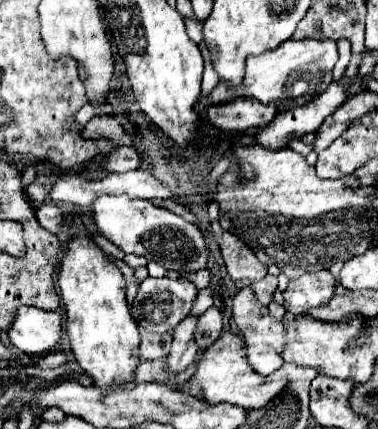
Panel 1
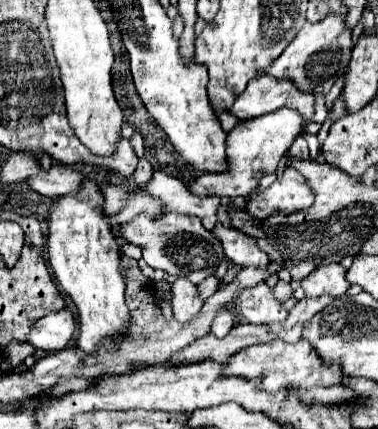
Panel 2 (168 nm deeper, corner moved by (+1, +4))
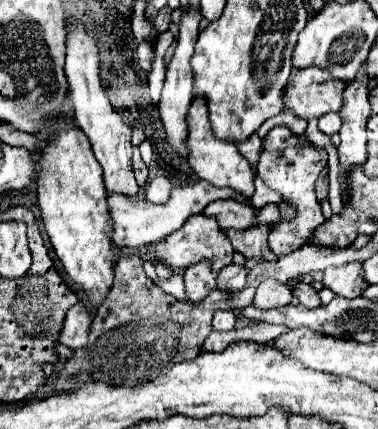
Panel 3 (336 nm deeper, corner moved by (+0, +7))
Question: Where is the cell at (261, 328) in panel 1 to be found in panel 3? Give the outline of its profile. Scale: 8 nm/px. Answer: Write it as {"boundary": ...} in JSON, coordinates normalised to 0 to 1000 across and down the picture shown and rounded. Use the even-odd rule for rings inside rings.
{"boundary":[[[698,653],[683,667],[683,681],[672,690],[672,713],[688,723],[714,723],[735,713],[762,713],[772,704],[772,671],[757,657],[741,653]]]}

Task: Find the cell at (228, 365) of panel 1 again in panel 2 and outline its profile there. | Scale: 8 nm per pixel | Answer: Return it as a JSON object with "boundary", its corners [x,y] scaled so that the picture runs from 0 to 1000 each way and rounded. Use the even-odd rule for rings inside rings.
{"boundary":[[[722,790],[712,800],[664,804],[648,809],[606,832],[606,841],[590,851],[590,879],[638,879],[638,883],[685,883],[685,902],[712,911],[717,921],[743,911],[749,902],[780,907],[780,916],[802,935],[844,935],[854,944],[876,944],[892,935],[934,935],[944,921],[929,907],[897,902],[897,888],[907,883],[892,851],[865,851],[844,837],[844,828],[828,818],[828,809],[796,790],[786,800],[754,800],[743,790]]]}

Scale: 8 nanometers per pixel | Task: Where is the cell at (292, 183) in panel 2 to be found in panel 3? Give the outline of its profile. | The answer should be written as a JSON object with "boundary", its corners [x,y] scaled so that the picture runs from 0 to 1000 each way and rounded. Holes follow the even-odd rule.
{"boundary":[[[725,294],[704,312],[698,354],[688,359],[688,378],[683,378],[677,401],[683,401],[683,410],[693,410],[693,420],[698,420],[698,429],[709,438],[741,448],[746,462],[767,466],[788,485],[788,503],[772,517],[741,513],[735,522],[720,527],[720,536],[714,536],[714,573],[725,583],[725,592],[735,587],[735,597],[757,597],[757,592],[799,578],[804,569],[815,569],[831,531],[841,531],[841,522],[862,517],[862,508],[857,508],[857,499],[847,490],[847,476],[836,471],[836,452],[831,452],[831,424],[836,424],[847,396],[862,382],[868,382],[862,350],[836,345],[815,326],[788,322],[767,298]]]}

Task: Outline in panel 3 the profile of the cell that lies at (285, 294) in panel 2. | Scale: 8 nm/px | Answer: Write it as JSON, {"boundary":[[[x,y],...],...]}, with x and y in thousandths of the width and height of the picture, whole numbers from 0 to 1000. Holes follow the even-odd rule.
{"boundary":[[[794,662],[778,685],[788,690],[794,709],[804,709],[810,718],[841,718],[847,713],[847,690],[841,690],[841,676],[815,667],[815,662]]]}

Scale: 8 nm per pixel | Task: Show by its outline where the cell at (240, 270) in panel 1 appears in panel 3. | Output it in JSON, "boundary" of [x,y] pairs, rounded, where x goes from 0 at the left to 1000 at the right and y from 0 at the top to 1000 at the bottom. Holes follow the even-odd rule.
{"boundary":[[[683,522],[661,536],[598,536],[619,583],[630,583],[635,592],[646,592],[651,601],[698,601],[709,611],[730,606],[730,592],[720,587],[714,569],[709,569],[709,541],[714,541],[714,522]]]}

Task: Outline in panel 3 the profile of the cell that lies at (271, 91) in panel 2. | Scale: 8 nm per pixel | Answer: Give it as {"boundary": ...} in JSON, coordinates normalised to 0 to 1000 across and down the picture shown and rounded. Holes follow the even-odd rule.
{"boundary":[[[778,159],[772,191],[751,219],[751,242],[804,280],[905,256],[905,210],[926,196],[884,186],[873,168],[847,168],[847,159]]]}

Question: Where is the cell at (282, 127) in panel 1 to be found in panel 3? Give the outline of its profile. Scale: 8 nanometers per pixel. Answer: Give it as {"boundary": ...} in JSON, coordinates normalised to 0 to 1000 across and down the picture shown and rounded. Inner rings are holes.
{"boundary":[[[513,424],[513,429],[492,429],[492,434],[466,434],[455,438],[450,466],[444,476],[423,480],[423,476],[402,476],[381,462],[370,462],[365,471],[349,471],[333,457],[286,457],[286,485],[291,485],[291,508],[296,508],[296,564],[312,578],[360,578],[360,573],[386,573],[386,569],[407,569],[429,555],[439,555],[450,541],[466,541],[471,531],[481,531],[481,522],[492,522],[492,513],[503,503],[534,499],[540,485],[550,476],[561,476],[566,466],[598,466],[614,462],[619,448],[608,438],[566,438],[556,429]]]}

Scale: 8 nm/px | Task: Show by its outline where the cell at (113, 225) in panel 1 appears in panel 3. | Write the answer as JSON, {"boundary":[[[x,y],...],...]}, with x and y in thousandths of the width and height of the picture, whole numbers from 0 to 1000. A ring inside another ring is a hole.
{"boundary":[[[540,499],[508,503],[476,536],[450,545],[434,564],[413,569],[407,583],[413,583],[418,606],[444,615],[460,629],[481,629],[481,625],[497,625],[497,620],[524,615],[534,606],[556,606],[561,611],[561,629],[571,639],[593,620],[608,620],[614,615],[614,597],[619,597],[619,578],[614,578],[603,550],[587,541],[587,531],[577,531],[577,517],[566,508],[550,508]]]}

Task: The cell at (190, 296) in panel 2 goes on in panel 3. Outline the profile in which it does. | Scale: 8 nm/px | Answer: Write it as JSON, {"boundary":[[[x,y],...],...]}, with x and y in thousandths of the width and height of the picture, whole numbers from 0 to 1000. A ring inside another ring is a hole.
{"boundary":[[[513,615],[492,625],[487,662],[492,662],[492,685],[503,690],[503,704],[524,704],[540,690],[550,690],[556,676],[571,671],[571,639],[561,634],[556,615]]]}

